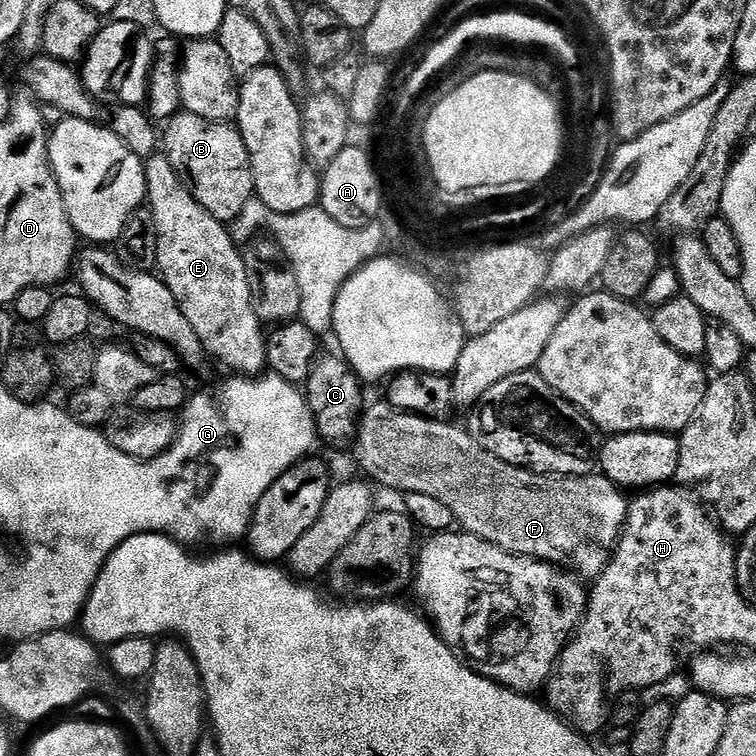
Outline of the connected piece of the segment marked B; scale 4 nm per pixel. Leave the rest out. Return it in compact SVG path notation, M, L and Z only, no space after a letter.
M181 110L163 125L162 152L185 188L215 219L223 222L237 220L244 207L254 199L250 154L235 123L198 118L198 114Z

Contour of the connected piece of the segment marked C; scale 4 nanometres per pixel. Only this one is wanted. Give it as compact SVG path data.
M317 355L308 369L306 381L306 399L312 416L316 419L316 431L319 439L328 444L344 444L348 439L355 437L358 425L365 407L364 396L360 393L362 381L343 355L336 356Z

